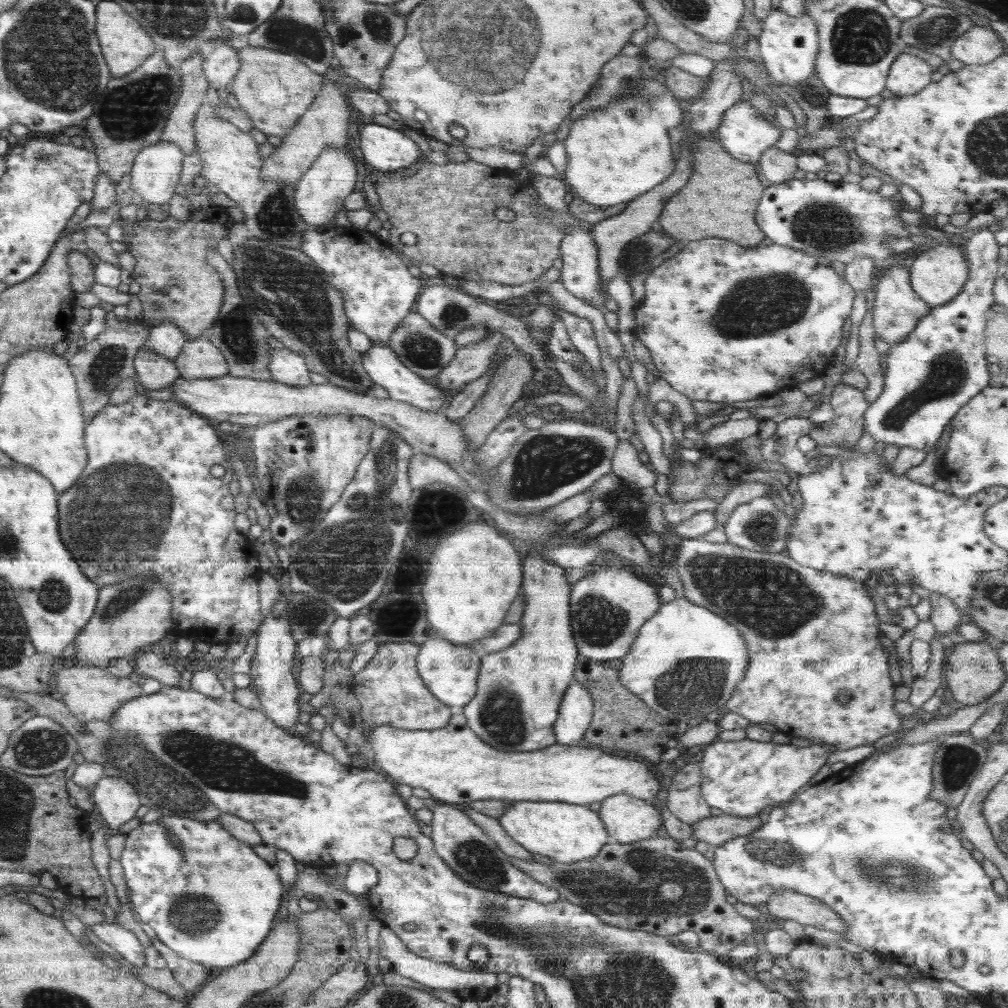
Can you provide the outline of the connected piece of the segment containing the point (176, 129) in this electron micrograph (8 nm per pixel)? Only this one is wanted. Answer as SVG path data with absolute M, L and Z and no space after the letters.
M196 53L177 66L183 76L183 92L163 130L162 140L178 144L185 156L194 153L193 120L199 108L206 103L206 92L210 86L202 70L205 56L206 54Z

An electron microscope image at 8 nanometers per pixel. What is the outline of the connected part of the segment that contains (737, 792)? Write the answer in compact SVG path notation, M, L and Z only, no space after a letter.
M748 738L730 742L716 740L708 745L699 763L702 782L700 794L708 806L719 808L726 814L742 817L754 816L759 814L765 806L777 806L792 800L792 794L794 795L798 788L806 788L809 781L824 766L828 755L829 751L822 745L796 747L792 743L760 742Z

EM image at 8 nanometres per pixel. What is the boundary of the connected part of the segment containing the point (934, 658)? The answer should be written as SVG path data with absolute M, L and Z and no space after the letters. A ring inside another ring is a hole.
M936 635L932 638L932 656L930 657L929 667L924 676L914 680L911 686L911 694L907 699L912 706L921 707L929 698L932 698L935 690L940 687L946 653L942 650L942 644Z

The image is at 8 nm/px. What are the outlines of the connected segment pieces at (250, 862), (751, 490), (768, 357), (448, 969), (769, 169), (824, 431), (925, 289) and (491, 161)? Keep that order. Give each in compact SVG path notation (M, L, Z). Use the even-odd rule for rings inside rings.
M167 814L157 821L142 823L125 835L121 866L129 890L129 904L136 918L156 932L157 939L186 960L226 969L230 964L252 957L272 930L272 920L280 908L284 888L278 872L263 857L256 856L248 843L220 828L220 823L200 821L194 814ZM166 830L182 842L182 851L172 845Z
M742 482L736 488L733 488L724 500L720 501L720 506L714 510L714 517L718 528L723 528L727 524L732 512L736 511L738 506L746 504L756 498L768 495L772 486L762 482Z
M718 237L689 241L688 244L684 244L680 252L664 261L660 266L652 268L652 272L645 279L644 286L646 298L638 303L635 310L636 328L633 333L635 338L651 352L661 378L674 390L692 400L722 403L754 400L763 395L776 393L787 387L796 387L807 380L824 376L829 363L836 359L836 350L842 340L842 326L852 313L852 302L855 296L855 290L844 277L838 275L832 267L817 263L816 257L808 253L793 248L784 248L774 243L770 246L760 244L755 247L743 247L731 240Z
M382 926L378 944L380 945L380 954L384 956L388 962L391 962L396 974L416 981L426 987L433 989L440 988L440 990L454 992L471 990L475 1000L480 1000L482 998L488 998L488 992L490 992L494 986L498 986L496 973L490 974L490 972L482 970L468 971L456 968L456 965L430 960L429 958L424 958L413 953L411 949L400 940L399 935L387 926Z
M774 145L766 149L758 162L761 173L774 184L794 179L793 175L797 171L796 157Z
M839 382L829 397L834 418L827 423L814 423L807 435L821 446L856 446L864 433L863 416L869 407L863 391Z
M938 245L921 253L909 268L910 284L914 292L931 308L940 307L956 298L968 280L969 264L962 248L953 245Z
M464 146L464 152L473 162L484 164L490 167L505 168L506 170L515 170L522 167L526 150L506 150L497 146L488 148L467 148Z

